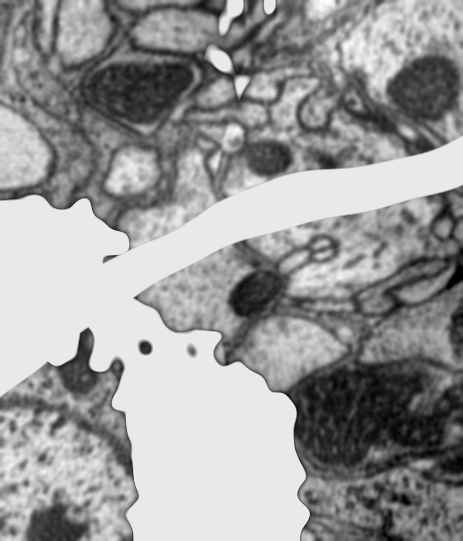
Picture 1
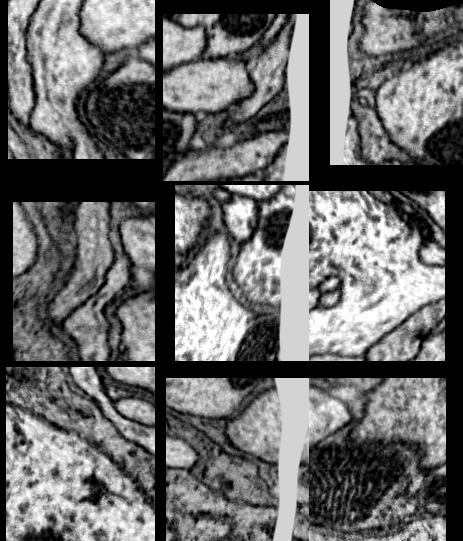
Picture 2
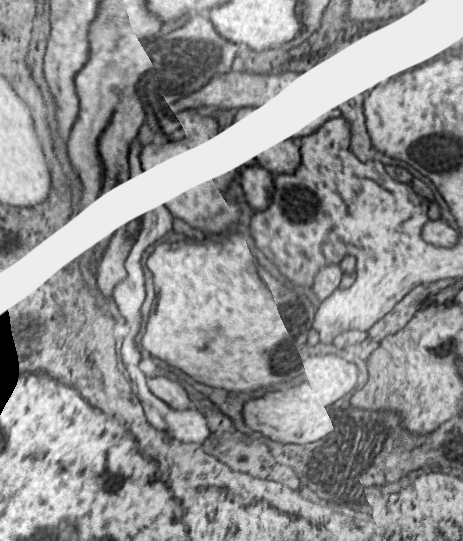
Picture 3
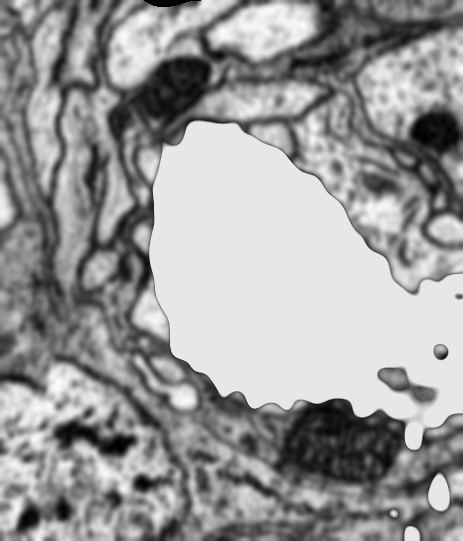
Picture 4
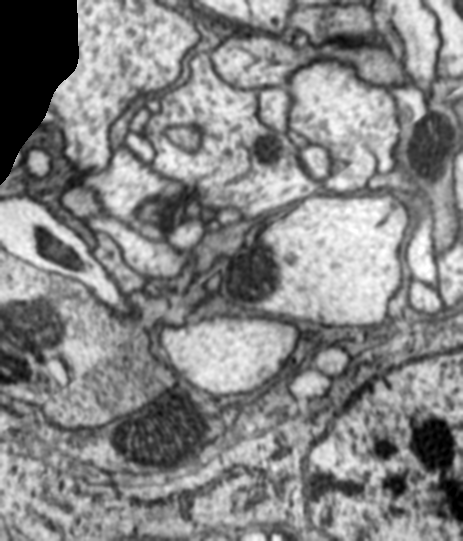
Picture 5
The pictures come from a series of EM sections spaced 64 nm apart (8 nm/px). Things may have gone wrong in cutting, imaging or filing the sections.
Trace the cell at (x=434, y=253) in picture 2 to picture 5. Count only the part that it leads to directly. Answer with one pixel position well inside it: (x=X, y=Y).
(x=128, y=184)

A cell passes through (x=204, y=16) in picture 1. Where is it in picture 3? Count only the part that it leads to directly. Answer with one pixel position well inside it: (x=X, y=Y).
(x=261, y=21)

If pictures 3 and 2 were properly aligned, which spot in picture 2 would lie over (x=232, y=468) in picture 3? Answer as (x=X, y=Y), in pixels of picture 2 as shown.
(x=225, y=495)

